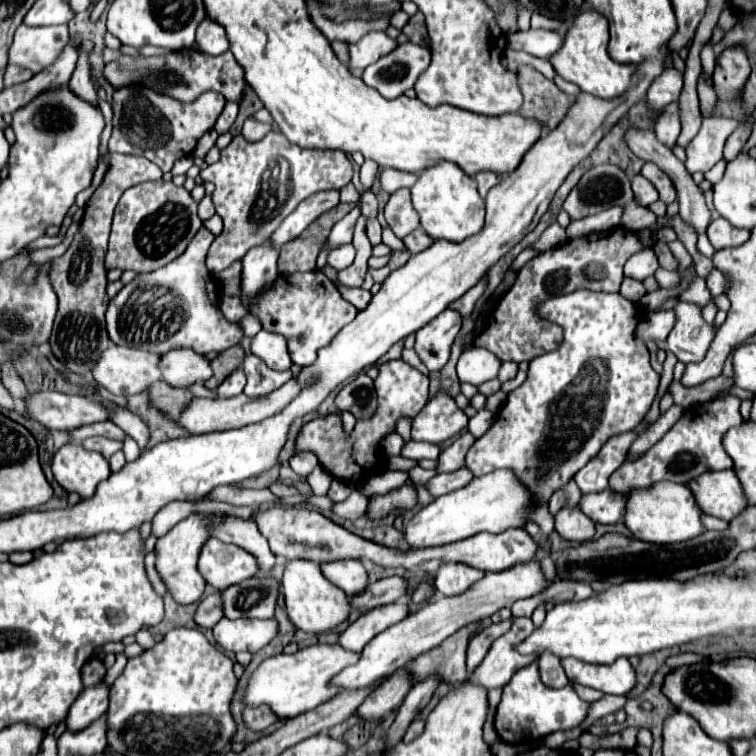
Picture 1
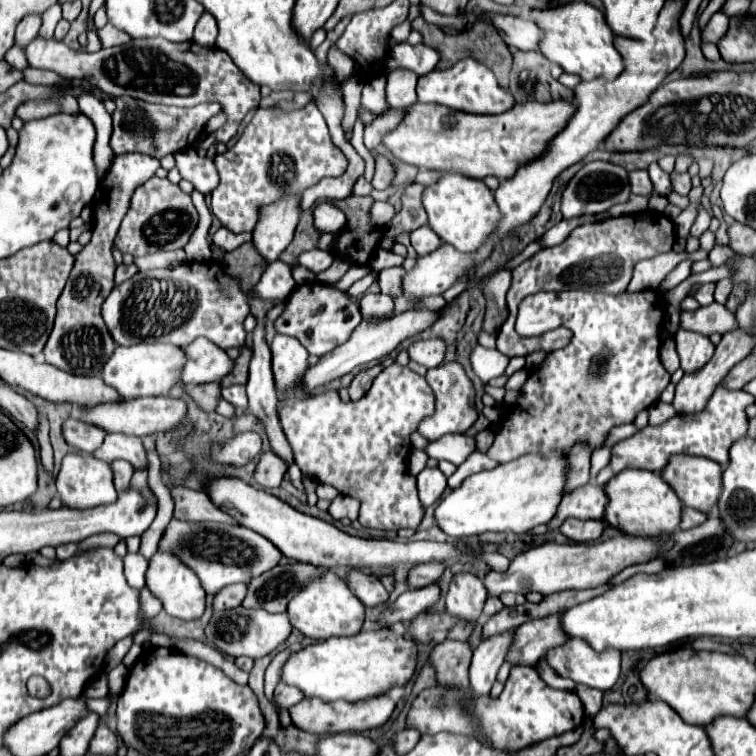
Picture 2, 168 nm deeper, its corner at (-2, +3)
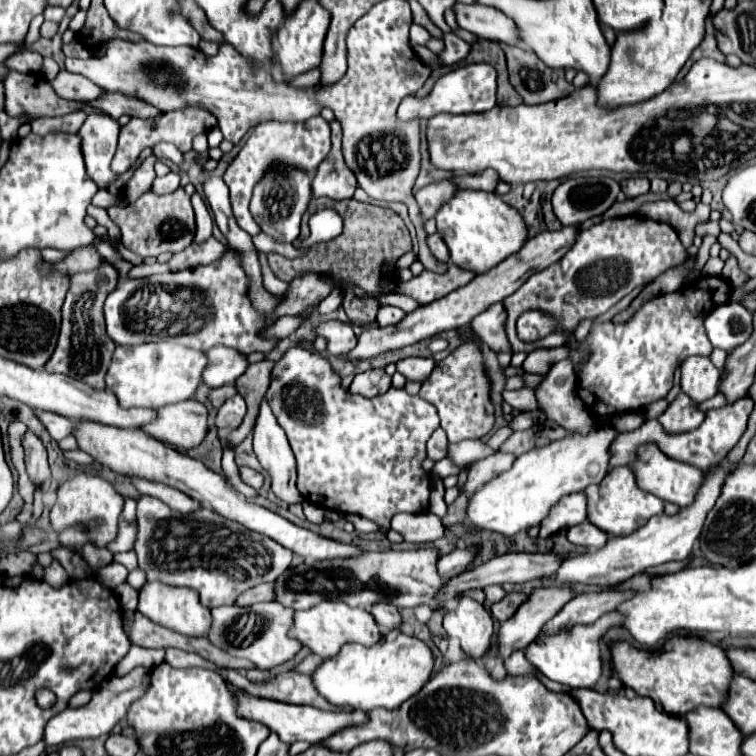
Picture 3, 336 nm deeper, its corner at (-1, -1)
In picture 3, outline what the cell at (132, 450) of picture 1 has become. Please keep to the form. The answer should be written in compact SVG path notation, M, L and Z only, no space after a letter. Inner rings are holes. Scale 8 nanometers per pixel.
M143 495L137 501L137 539L135 539L135 553L139 559L139 569L145 571L147 581L159 581L163 585L171 587L189 587L199 593L199 601L213 609L219 605L233 605L235 599L259 585L275 581L287 567L291 565L293 553L285 549L283 545L275 543L267 535L261 535L257 531L249 531L237 521L225 519L223 515L211 511L211 509L197 509L193 513L179 513L167 507L163 501Z

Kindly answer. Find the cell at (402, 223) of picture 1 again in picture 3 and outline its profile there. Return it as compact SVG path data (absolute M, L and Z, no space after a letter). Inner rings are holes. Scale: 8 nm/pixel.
M439 181L439 183L429 183L427 187L419 189L415 199L421 207L421 213L423 213L423 219L431 219L435 217L435 213L439 211L439 207L443 203L447 203L455 191L459 191L459 187L451 181Z

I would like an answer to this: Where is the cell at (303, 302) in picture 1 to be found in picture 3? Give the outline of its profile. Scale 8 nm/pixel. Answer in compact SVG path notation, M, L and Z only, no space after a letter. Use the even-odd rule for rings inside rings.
M325 321L317 327L317 335L327 339L327 349L331 353L349 353L357 345L357 335L349 323Z

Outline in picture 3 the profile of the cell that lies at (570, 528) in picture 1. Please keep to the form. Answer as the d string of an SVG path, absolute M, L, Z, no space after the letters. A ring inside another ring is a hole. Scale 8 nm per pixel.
M583 521L571 529L567 529L567 537L573 545L577 547L585 547L585 549L599 549L607 543L609 535L601 529L597 529L595 525L591 525L589 521Z

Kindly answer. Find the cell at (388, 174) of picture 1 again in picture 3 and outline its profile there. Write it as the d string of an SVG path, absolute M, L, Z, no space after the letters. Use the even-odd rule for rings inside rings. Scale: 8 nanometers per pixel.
M485 169L475 175L459 175L453 177L453 181L459 185L459 189L481 189L481 191L495 191L499 183L499 175L493 169Z

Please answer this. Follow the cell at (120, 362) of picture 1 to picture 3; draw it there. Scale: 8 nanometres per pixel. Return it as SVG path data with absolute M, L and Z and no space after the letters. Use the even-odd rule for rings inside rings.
M159 341L159 343L141 343L141 345L119 345L113 351L113 361L111 367L107 371L107 389L117 397L121 407L149 407L149 409L159 409L171 403L179 403L179 401L187 401L195 395L199 383L201 383L201 375L207 367L207 355L203 351L195 351L189 347L183 347L179 343L171 343L171 341Z

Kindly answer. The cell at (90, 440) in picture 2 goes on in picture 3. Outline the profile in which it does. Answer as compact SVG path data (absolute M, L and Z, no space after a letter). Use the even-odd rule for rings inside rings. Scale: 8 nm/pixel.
M37 411L37 419L43 423L43 427L49 431L49 435L55 441L73 433L75 423L69 421L67 417L63 417L63 415L57 415L57 413L51 413L51 411Z

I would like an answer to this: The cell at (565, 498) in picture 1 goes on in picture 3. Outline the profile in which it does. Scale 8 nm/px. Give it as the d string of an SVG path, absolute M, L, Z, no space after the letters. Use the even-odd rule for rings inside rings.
M563 359L555 363L545 381L535 389L539 409L549 421L557 421L569 433L585 433L593 429L593 419L587 405L577 397L573 361Z

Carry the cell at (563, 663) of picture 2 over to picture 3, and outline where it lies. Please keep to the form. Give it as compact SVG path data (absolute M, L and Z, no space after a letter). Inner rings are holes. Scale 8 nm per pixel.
M619 611L607 613L601 619L595 621L595 625L579 625L571 627L569 631L553 633L553 635L539 635L529 647L525 647L525 657L527 661L537 667L547 679L569 685L569 687L585 687L591 689L597 679L601 677L601 657L599 657L599 637L607 631L607 627L621 625L623 615Z

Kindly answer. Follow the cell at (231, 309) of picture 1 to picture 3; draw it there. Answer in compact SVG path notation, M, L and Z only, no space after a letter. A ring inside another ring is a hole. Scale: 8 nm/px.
M283 316L279 318L271 327L261 331L261 337L265 338L285 338L292 334L300 326L302 318L296 316Z

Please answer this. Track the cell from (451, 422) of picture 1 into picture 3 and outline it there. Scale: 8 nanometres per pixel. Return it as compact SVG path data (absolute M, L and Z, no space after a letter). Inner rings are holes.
M463 343L445 359L441 359L429 379L421 385L419 395L437 407L441 427L447 431L449 443L465 439L481 439L495 425L495 407L491 403L491 379L485 373L485 357L475 343Z

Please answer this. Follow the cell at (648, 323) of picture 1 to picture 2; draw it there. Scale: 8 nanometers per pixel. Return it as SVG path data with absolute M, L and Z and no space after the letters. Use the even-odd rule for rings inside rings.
M712 303L708 307L698 307L696 311L682 311L680 327L688 331L698 331L702 335L726 333L736 329L736 319L734 313L730 313L724 305Z

